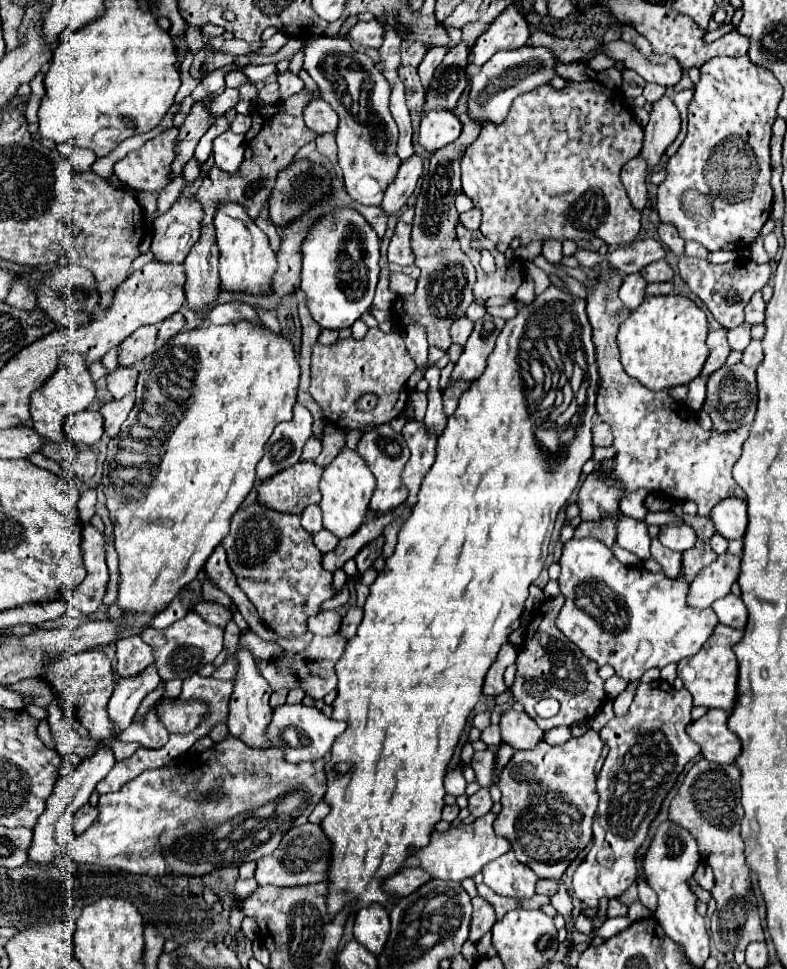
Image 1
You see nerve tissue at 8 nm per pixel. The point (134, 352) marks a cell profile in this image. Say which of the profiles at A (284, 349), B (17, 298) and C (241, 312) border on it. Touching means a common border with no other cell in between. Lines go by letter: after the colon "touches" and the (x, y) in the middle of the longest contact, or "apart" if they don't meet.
A: touches (150, 355)
B: apart
C: apart

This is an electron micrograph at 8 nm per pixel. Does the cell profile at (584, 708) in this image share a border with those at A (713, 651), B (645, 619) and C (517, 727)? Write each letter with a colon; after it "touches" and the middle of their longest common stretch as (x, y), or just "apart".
A: apart
B: touches (568, 638)
C: touches (534, 721)

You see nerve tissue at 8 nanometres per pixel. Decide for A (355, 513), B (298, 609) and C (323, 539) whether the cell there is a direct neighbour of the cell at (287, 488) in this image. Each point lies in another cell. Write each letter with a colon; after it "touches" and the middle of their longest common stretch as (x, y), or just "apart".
A: touches (318, 486)
B: touches (276, 509)
C: apart

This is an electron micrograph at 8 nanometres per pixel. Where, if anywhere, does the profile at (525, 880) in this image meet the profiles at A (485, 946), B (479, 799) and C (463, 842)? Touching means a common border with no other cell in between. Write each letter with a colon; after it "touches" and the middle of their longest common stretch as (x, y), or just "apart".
A: apart
B: apart
C: touches (495, 858)

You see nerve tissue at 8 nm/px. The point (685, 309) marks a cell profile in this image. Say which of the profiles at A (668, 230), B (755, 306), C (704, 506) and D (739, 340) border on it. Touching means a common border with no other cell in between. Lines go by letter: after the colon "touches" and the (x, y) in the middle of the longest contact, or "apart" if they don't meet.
A: apart
B: apart
C: touches (624, 367)
D: apart

